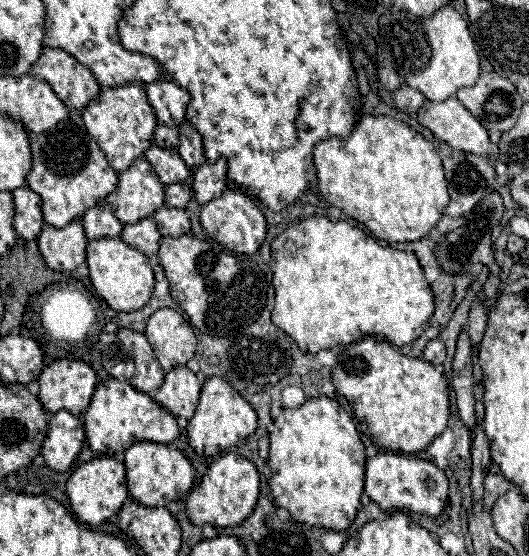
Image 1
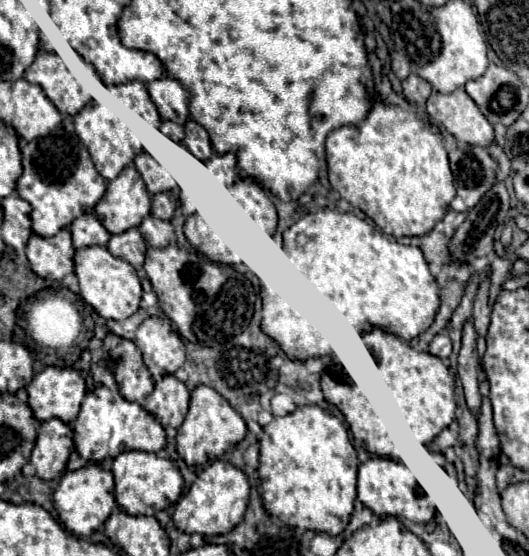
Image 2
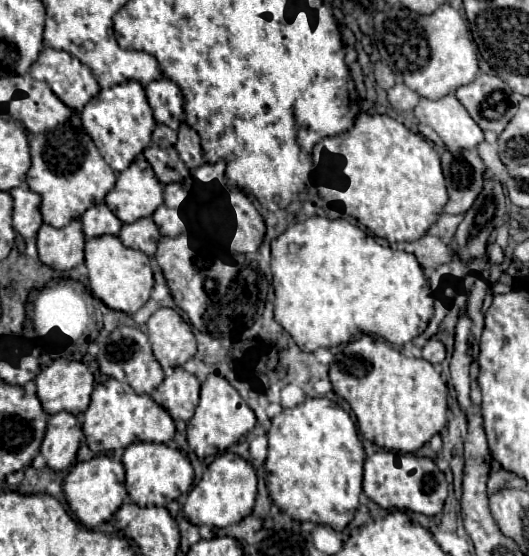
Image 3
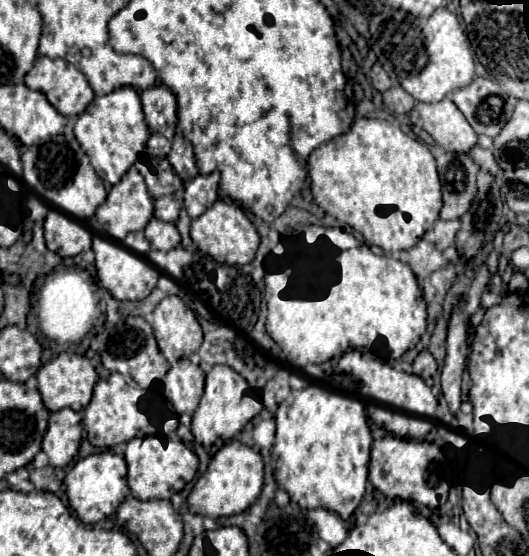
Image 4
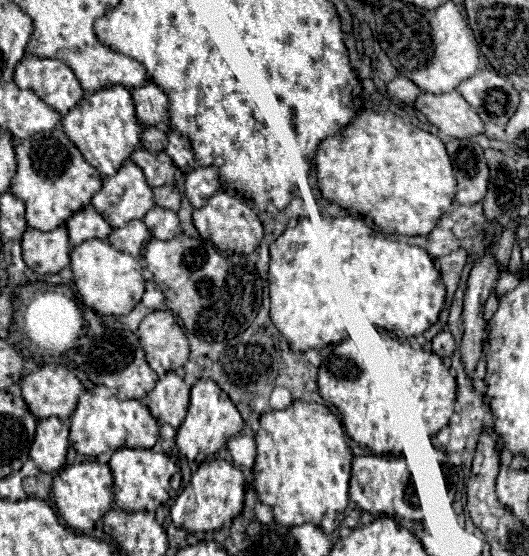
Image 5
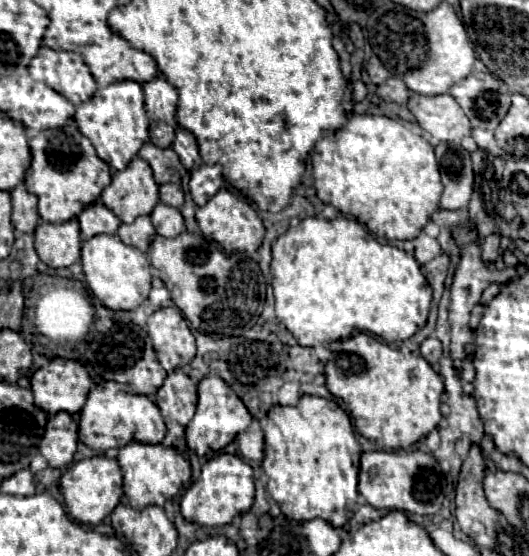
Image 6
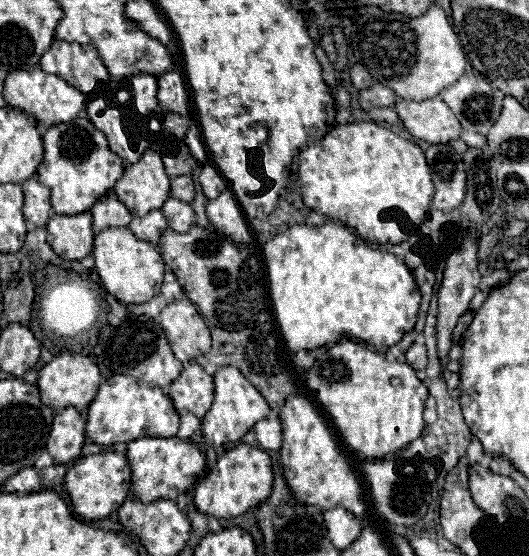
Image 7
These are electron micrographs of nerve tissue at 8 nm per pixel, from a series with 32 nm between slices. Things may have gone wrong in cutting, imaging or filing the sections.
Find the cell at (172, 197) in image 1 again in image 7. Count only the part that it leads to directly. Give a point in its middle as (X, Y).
(181, 188)

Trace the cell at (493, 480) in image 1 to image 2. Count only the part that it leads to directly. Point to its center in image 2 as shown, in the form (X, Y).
(507, 474)

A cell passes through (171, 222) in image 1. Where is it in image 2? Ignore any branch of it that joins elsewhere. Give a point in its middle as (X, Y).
(157, 234)

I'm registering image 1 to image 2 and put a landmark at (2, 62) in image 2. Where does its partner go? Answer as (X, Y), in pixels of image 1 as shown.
(7, 58)

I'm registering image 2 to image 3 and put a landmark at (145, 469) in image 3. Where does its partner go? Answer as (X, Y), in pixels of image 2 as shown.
(134, 478)

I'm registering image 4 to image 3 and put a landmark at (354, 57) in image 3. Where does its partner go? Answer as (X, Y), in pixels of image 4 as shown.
(352, 60)

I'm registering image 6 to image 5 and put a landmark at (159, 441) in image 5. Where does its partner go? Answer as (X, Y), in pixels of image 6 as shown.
(168, 437)

